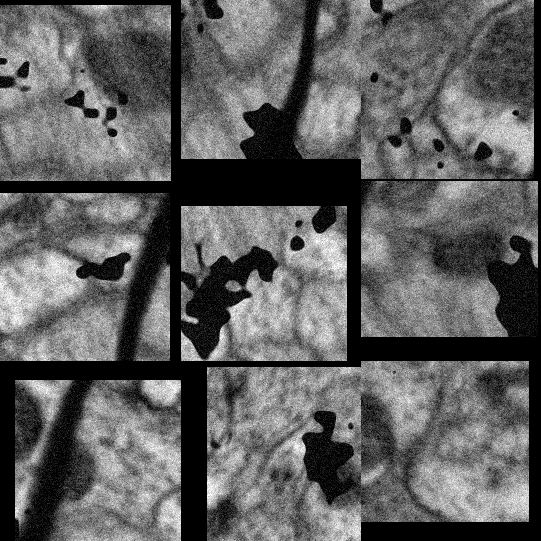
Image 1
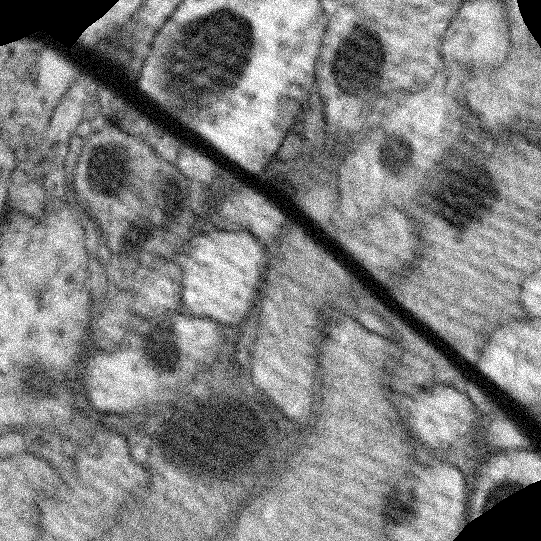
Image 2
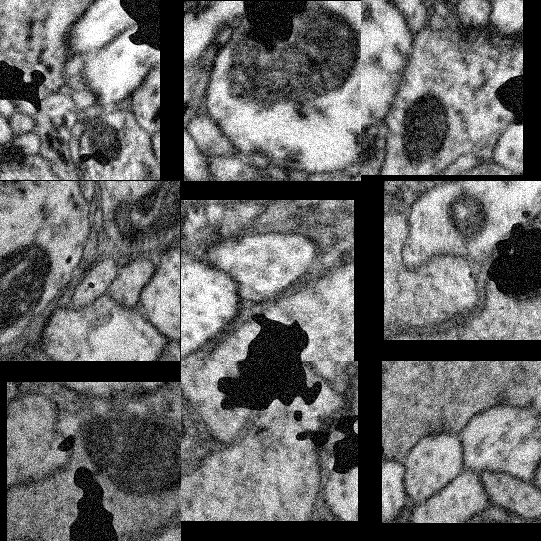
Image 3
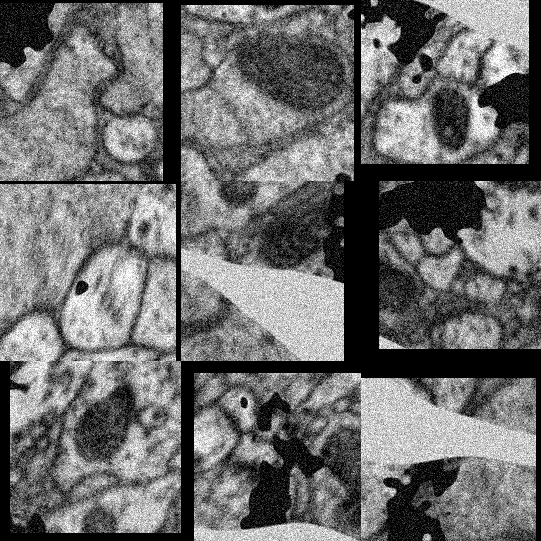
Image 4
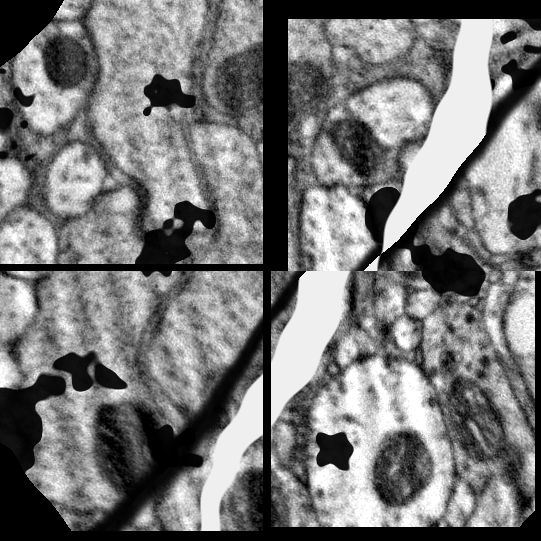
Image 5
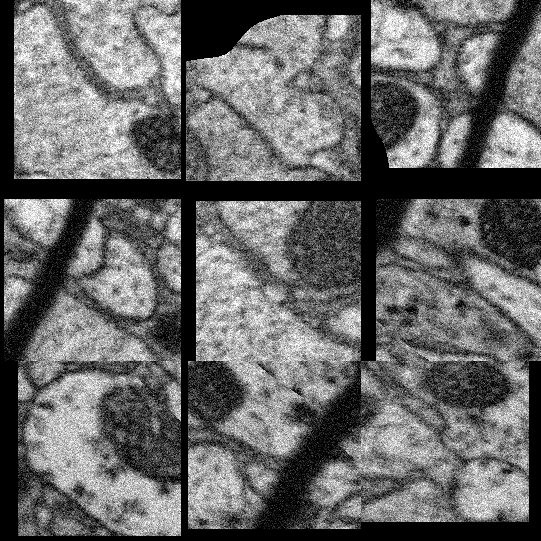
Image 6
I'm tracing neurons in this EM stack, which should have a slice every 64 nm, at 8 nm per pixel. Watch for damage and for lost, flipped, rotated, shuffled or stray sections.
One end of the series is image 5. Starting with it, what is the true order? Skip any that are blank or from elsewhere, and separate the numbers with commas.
5, 4, 2, 6, 1, 3

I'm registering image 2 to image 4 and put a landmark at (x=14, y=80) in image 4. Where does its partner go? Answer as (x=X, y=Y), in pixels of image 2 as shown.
(x=288, y=391)

